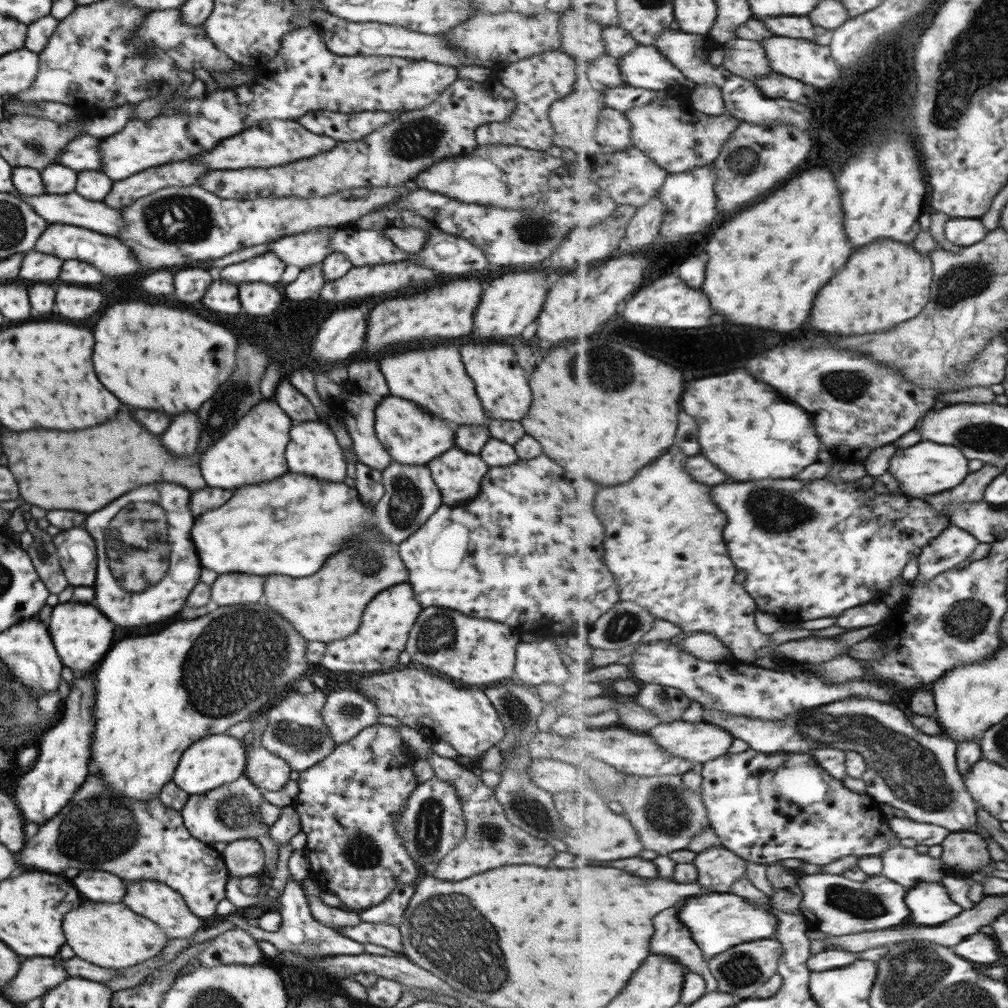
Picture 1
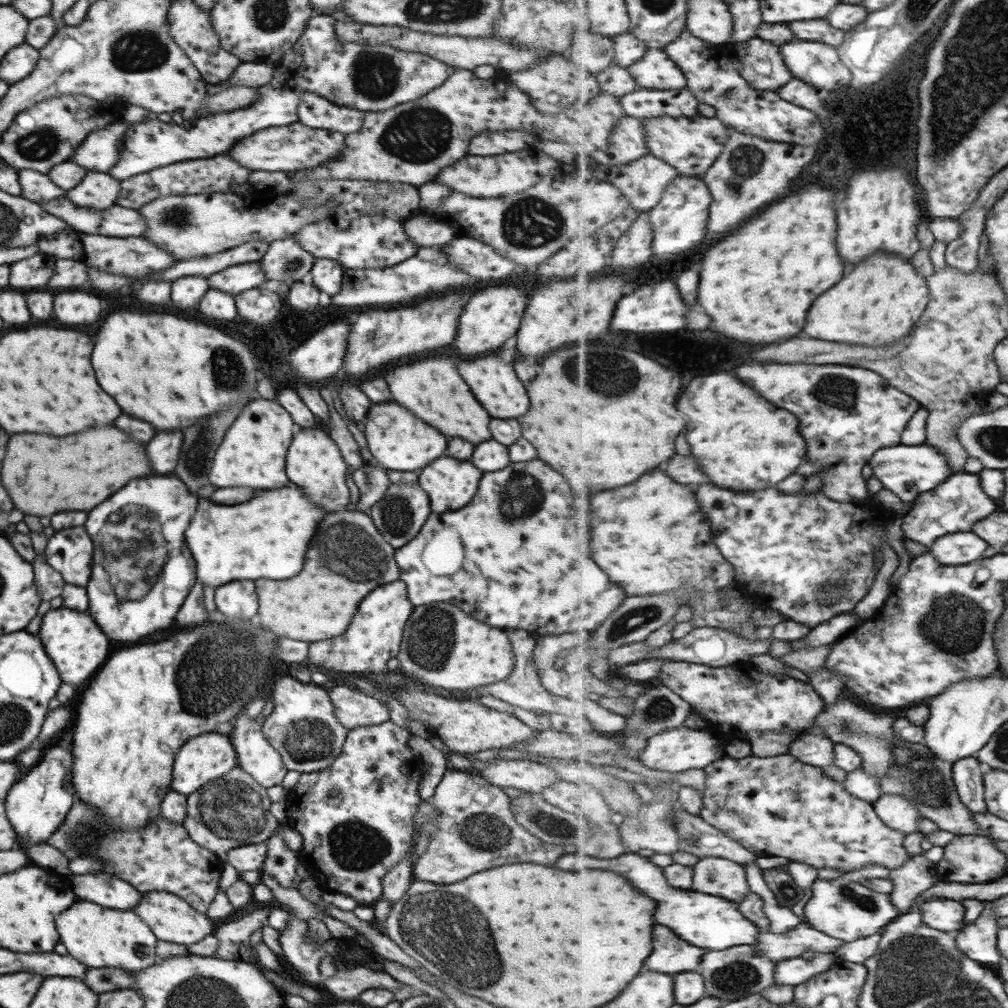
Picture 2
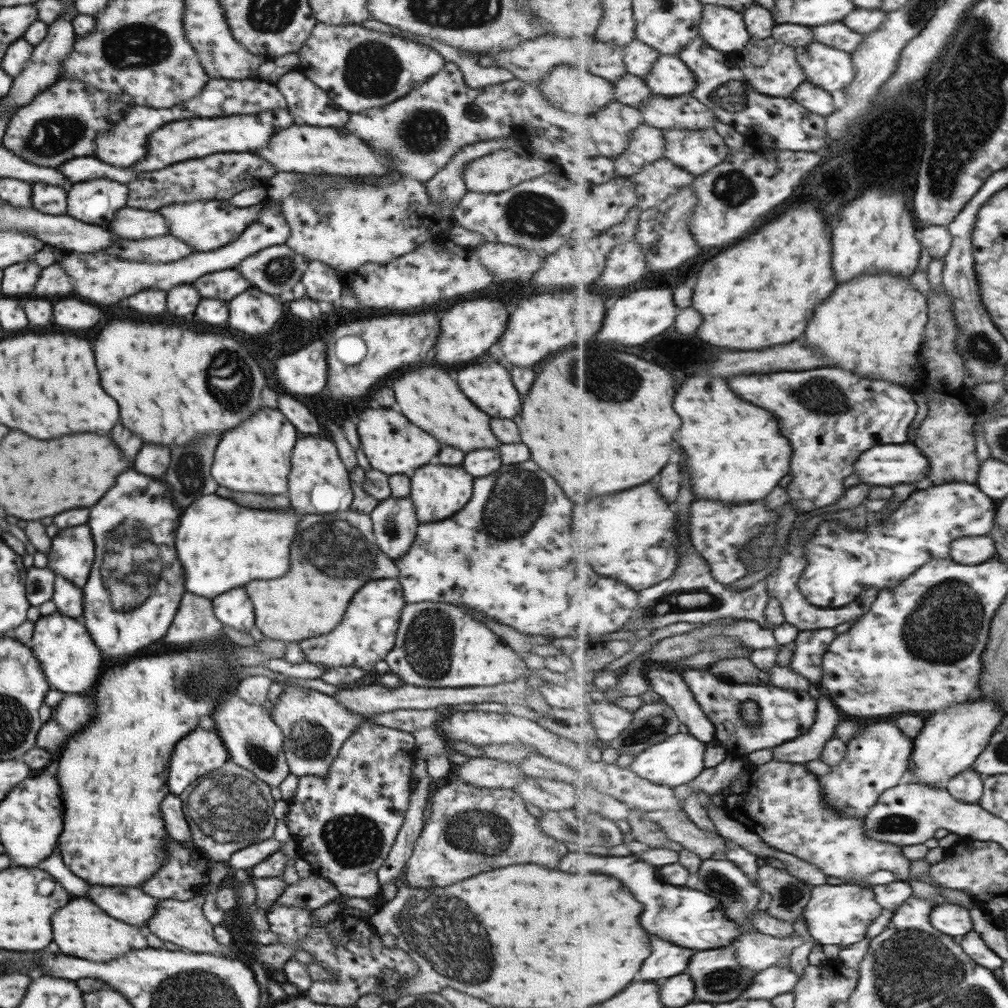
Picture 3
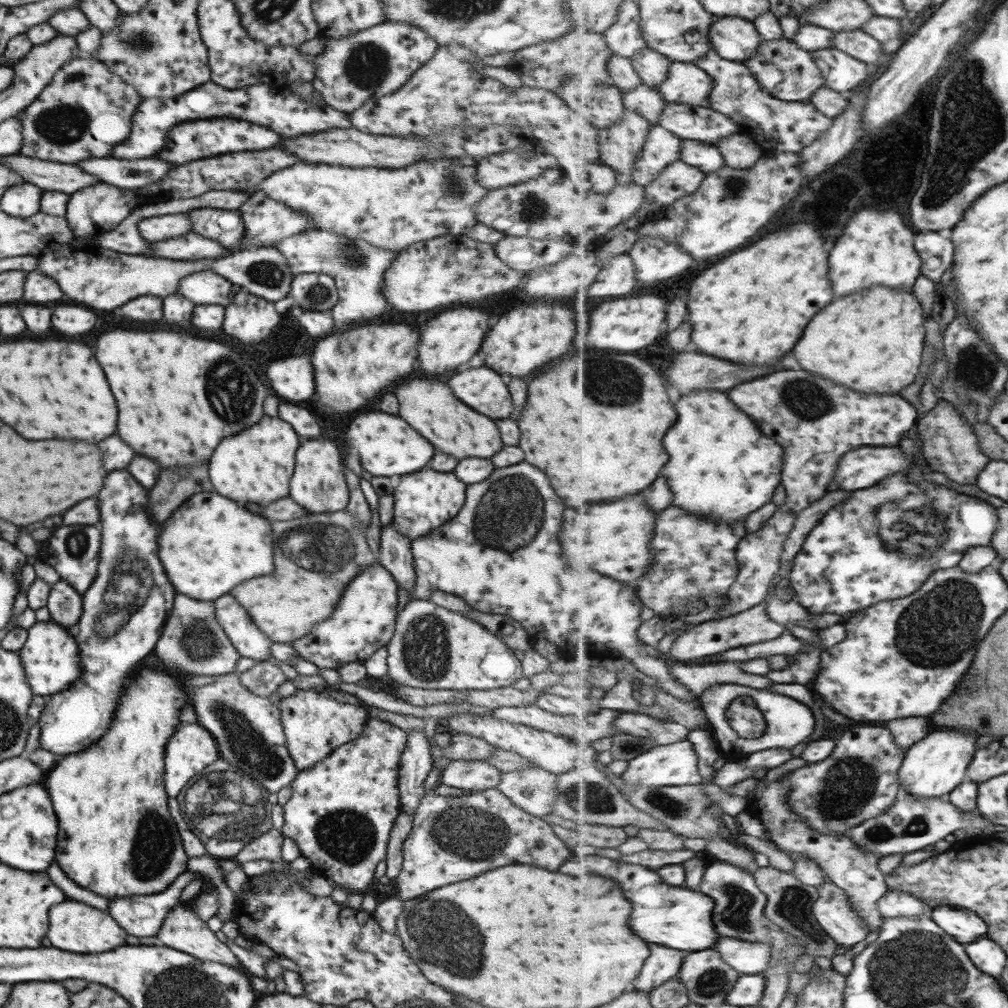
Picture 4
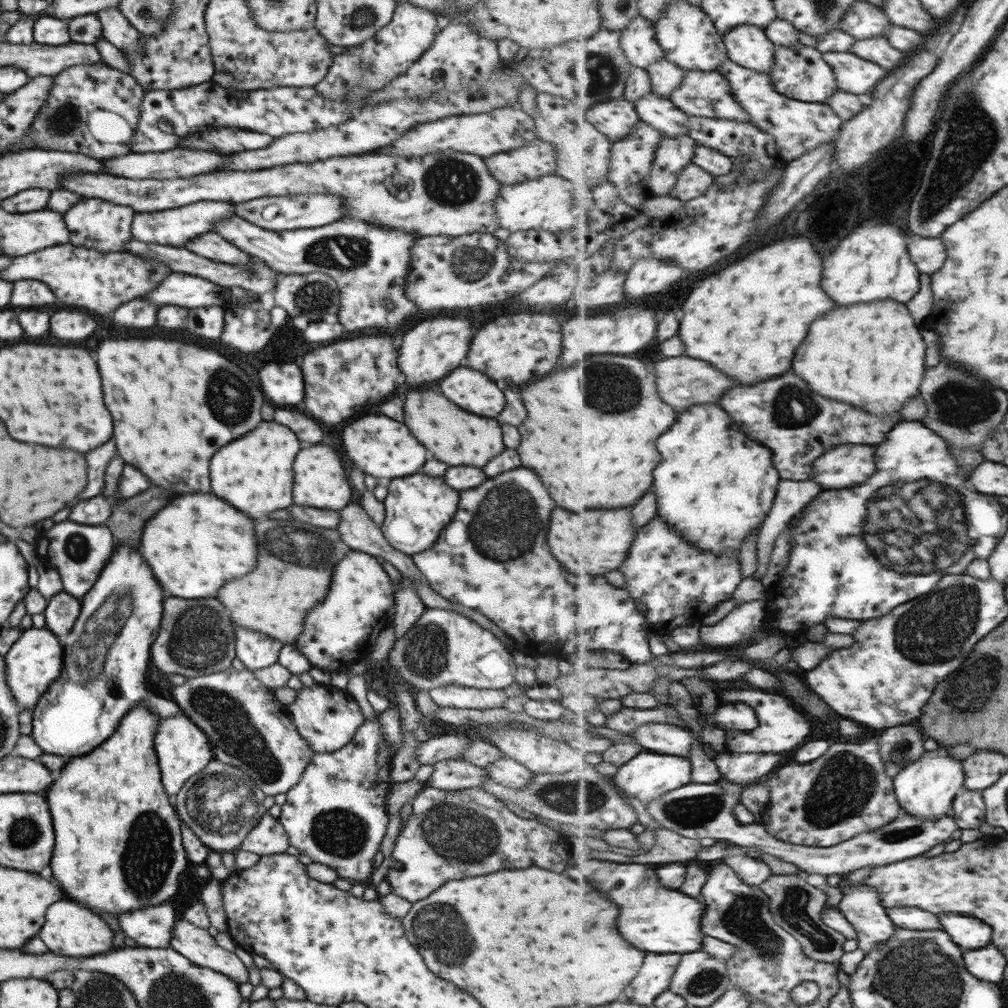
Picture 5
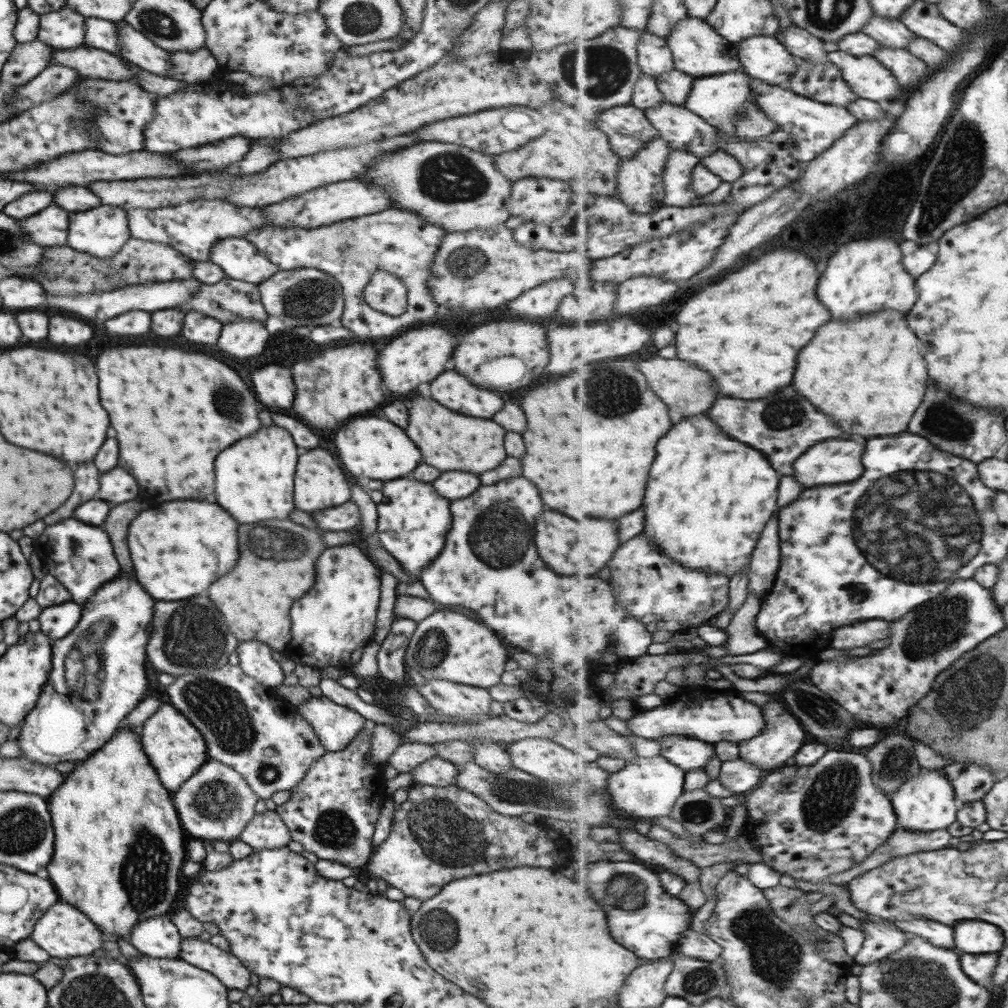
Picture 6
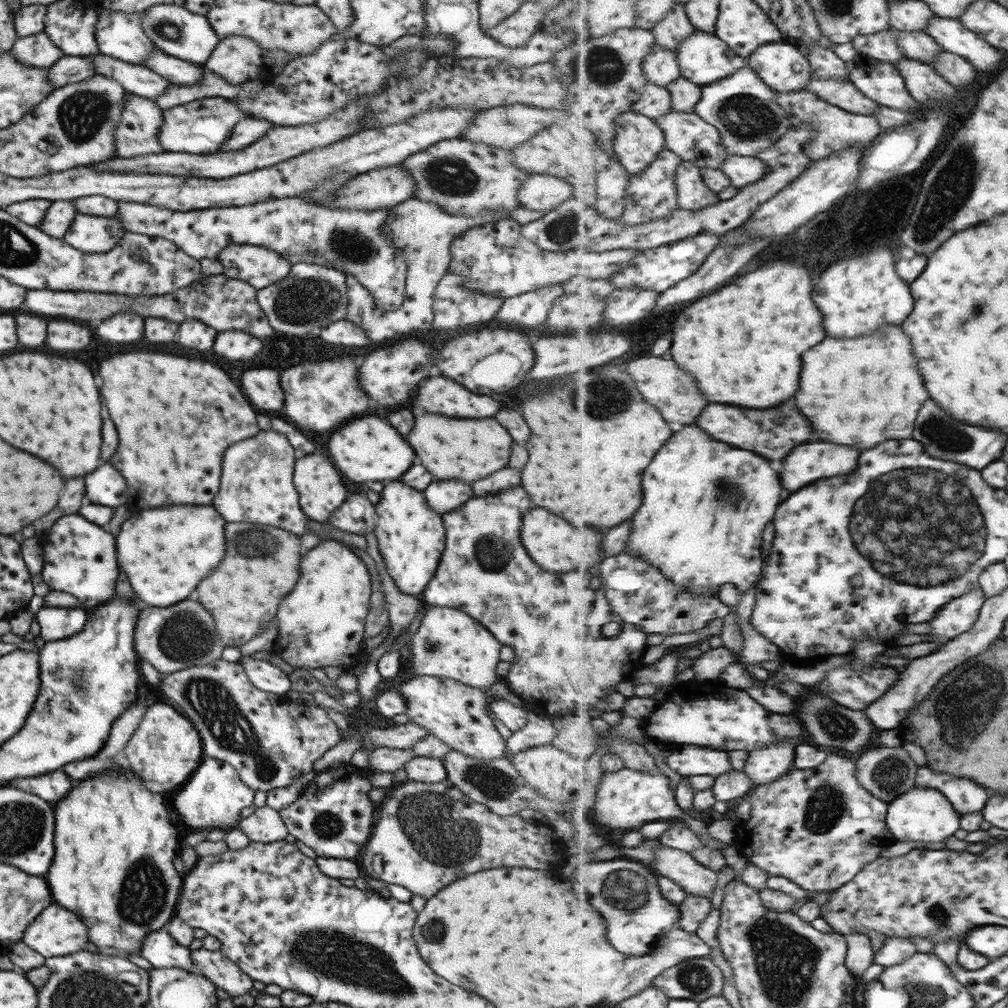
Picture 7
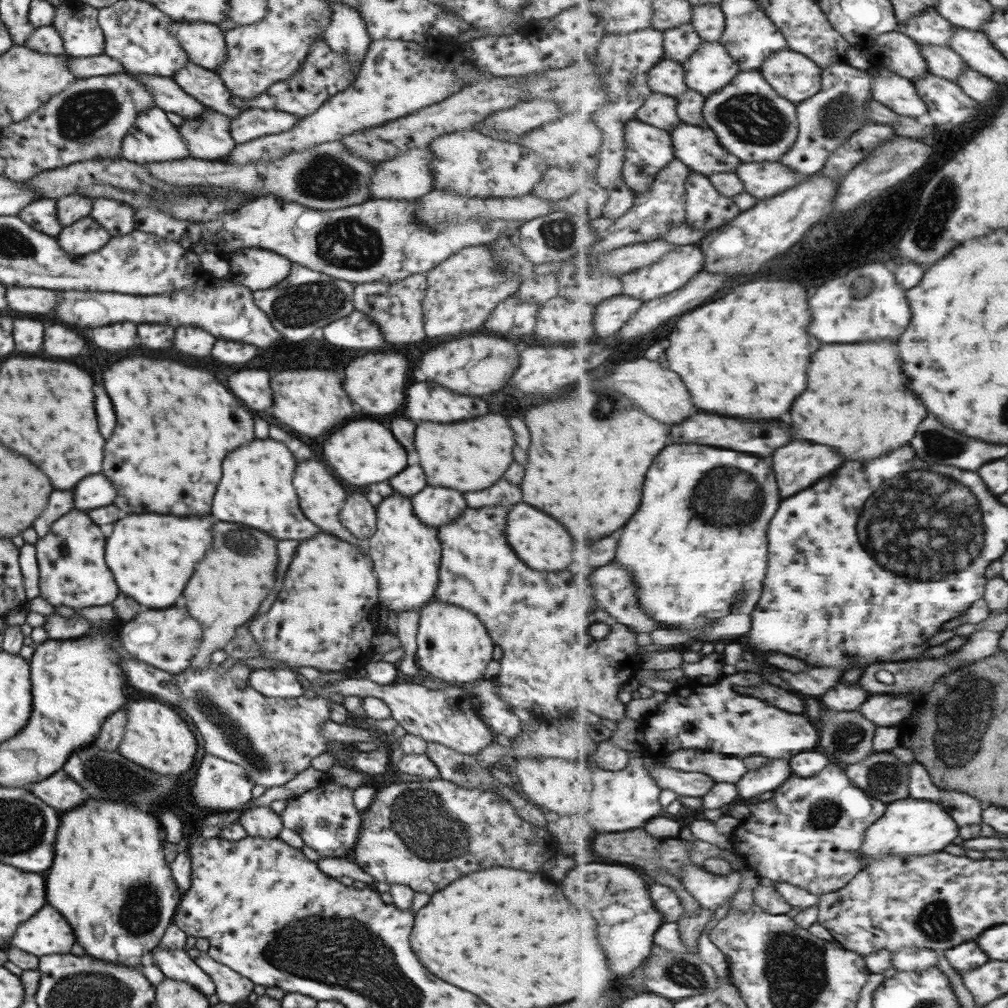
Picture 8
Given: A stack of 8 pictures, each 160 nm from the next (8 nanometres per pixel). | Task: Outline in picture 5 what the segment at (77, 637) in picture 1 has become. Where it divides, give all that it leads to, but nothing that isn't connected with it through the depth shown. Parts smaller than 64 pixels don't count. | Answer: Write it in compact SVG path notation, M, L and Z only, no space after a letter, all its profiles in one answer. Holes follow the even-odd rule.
M29 627L21 631L21 636L3 656L5 661L5 678L11 694L15 697L20 710L33 709L37 699L49 688L60 675L62 669L63 648L59 638L50 630Z

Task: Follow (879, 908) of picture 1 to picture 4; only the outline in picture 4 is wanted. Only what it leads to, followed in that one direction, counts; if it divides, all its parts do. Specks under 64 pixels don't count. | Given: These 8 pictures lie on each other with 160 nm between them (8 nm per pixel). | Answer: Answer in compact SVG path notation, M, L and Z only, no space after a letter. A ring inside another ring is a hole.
M833 883L818 886L820 895L812 906L812 913L820 928L839 945L852 948L870 933L868 922L856 911L848 894Z

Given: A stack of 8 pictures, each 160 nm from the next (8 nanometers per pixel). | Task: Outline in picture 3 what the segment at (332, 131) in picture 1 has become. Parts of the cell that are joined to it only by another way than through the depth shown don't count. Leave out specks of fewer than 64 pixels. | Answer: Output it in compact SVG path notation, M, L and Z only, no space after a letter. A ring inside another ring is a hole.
M296 69L280 76L275 82L287 100L287 110L309 126L343 126L347 112L335 106L324 90L319 89Z

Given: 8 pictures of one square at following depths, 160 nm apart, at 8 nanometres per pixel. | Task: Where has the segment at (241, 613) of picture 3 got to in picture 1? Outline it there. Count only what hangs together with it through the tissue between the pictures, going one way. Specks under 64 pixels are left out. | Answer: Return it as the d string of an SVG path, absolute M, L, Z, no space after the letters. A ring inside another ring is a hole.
M221 574L211 584L210 600L218 607L253 604L261 598L263 578L247 574Z

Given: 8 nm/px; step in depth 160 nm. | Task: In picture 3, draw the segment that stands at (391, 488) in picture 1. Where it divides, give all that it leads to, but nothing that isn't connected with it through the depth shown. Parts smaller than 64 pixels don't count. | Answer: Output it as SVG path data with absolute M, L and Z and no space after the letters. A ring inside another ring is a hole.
M389 496L369 512L375 546L393 562L409 550L416 534L418 524L411 502L409 497Z

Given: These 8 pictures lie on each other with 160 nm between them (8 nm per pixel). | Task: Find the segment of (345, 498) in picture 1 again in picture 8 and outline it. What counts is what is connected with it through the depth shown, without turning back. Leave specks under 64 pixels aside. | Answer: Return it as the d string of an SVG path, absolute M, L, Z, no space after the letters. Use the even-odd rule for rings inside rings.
M125 516L113 524L105 540L105 562L113 572L117 588L147 608L167 608L179 596L193 574L195 564L211 546L209 516Z

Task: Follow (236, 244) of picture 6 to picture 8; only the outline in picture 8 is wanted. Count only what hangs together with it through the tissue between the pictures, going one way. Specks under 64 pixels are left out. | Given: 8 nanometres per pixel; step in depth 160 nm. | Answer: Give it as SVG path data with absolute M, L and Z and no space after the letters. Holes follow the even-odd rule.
M257 247L235 249L229 259L232 283L249 290L263 290L281 282L290 271L290 260L284 256Z

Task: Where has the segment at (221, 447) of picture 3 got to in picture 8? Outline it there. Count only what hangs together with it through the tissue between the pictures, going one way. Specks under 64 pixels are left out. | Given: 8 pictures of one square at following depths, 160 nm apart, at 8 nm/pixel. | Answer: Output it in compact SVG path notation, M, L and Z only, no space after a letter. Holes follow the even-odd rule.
M269 438L251 440L249 444L231 450L221 468L223 474L211 504L211 514L217 520L247 524L277 540L307 540L321 532L297 508L297 496L291 486L295 460L283 444Z

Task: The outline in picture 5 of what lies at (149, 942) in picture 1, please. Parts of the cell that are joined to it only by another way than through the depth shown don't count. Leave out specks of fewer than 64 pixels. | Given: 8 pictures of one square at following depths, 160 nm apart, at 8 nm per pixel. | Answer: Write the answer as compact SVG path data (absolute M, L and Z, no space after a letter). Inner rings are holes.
M59 900L51 904L45 912L45 924L39 930L39 938L45 942L45 946L63 956L93 956L99 952L105 952L111 948L111 930L109 926L91 910L79 908L73 902Z

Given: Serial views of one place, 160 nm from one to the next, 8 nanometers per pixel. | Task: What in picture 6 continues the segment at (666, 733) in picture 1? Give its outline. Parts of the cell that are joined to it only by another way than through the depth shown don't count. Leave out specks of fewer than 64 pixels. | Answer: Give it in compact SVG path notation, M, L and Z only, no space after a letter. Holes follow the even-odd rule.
M661 754L658 757L637 757L626 761L626 765L608 778L607 792L612 796L613 808L619 814L635 818L670 816L673 805L684 793L686 772Z

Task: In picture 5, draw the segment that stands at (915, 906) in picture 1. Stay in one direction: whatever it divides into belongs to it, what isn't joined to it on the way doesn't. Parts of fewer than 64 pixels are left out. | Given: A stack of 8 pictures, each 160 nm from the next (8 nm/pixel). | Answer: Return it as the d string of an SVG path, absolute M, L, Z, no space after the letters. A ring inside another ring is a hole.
M954 912L941 913L938 917L942 928L964 950L980 949L992 942L992 926L983 920Z

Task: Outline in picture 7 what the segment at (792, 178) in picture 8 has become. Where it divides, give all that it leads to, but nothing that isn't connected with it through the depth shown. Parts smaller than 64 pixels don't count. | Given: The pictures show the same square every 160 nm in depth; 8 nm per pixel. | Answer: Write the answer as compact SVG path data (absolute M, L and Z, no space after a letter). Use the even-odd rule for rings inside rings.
M729 155L721 164L720 170L731 179L733 186L740 190L749 184L760 182L769 168L756 156Z

